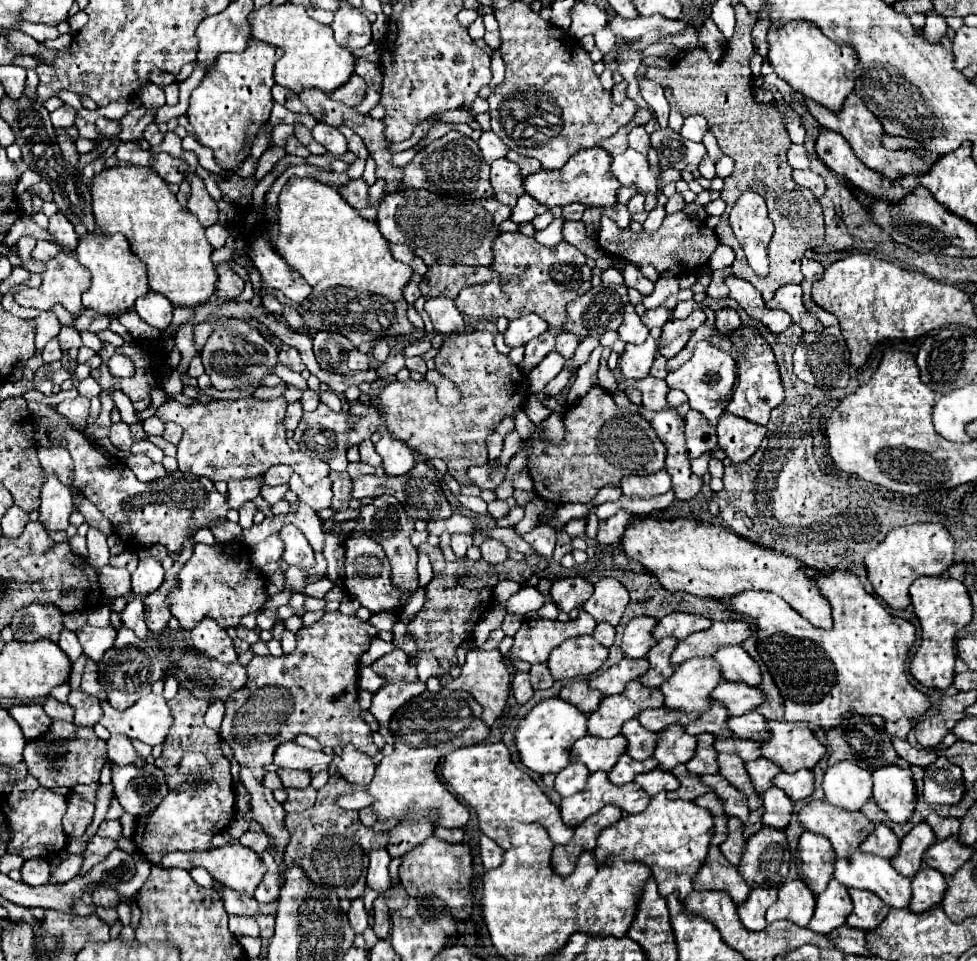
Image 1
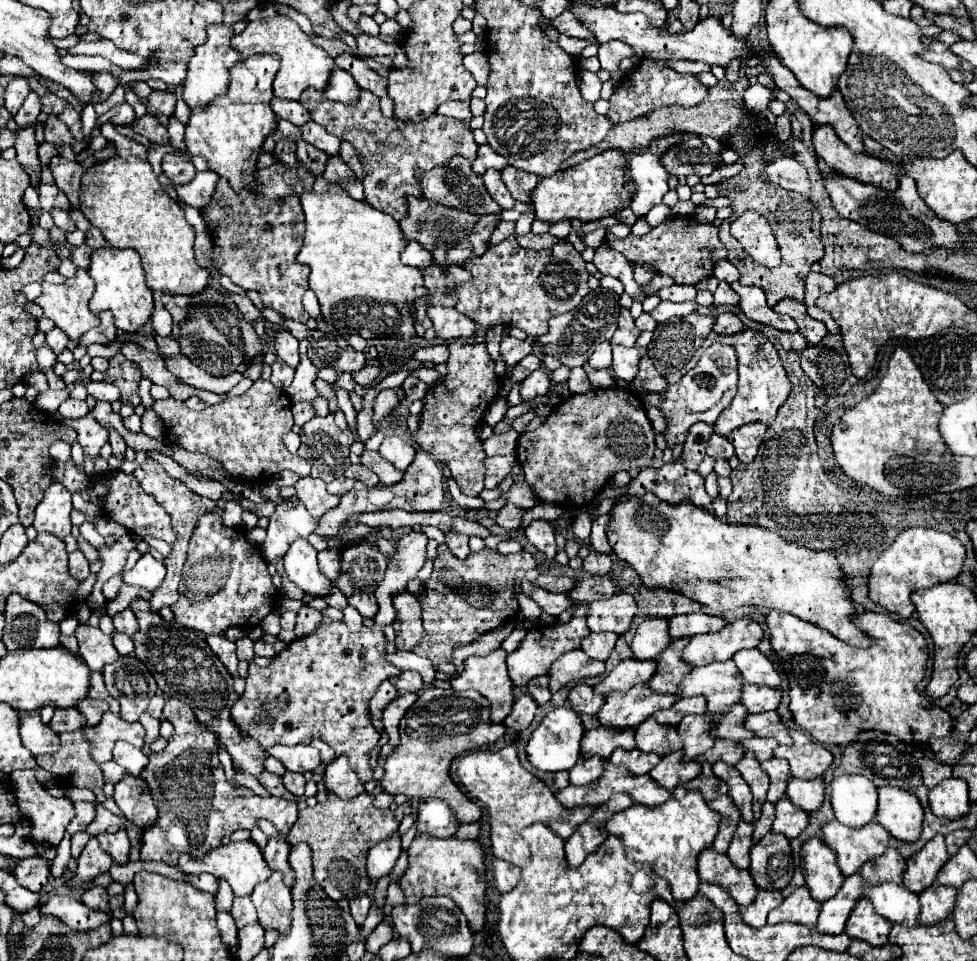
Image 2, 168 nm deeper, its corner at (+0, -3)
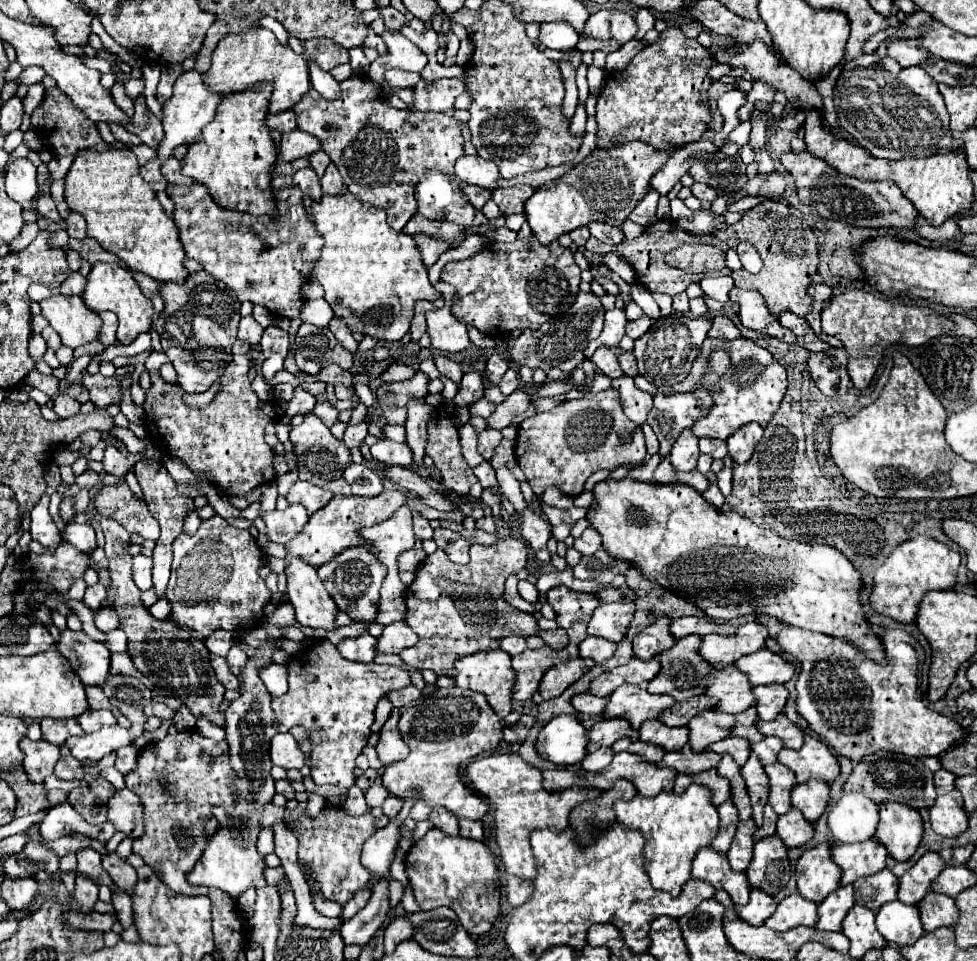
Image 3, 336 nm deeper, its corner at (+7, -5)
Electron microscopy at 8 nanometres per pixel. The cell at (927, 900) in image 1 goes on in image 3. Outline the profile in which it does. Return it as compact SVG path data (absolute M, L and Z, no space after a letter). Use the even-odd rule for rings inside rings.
M937 892L925 894L925 898L919 902L919 912L921 912L921 922L925 932L933 932L943 926L953 928L959 918L955 900L951 896L937 894Z

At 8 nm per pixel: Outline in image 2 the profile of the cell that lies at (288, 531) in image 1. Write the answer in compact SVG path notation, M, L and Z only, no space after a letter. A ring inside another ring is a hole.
M304 538L290 544L290 550L284 556L284 568L288 578L308 594L326 596L332 588L332 582L318 570L314 546Z

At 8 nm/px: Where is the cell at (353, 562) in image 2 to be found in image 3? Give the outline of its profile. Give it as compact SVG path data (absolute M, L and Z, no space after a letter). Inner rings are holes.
M349 548L341 552L337 558L333 558L333 562L321 566L317 574L323 580L329 596L335 600L341 612L349 614L357 622L367 622L367 624L375 622L377 606L379 606L379 588L387 570L385 566L381 566L381 562L377 562L377 558L373 558L369 550Z

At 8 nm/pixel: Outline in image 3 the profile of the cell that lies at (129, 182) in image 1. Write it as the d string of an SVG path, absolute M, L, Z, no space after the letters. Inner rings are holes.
M87 148L77 152L65 176L65 200L73 212L85 218L87 236L117 254L133 272L143 272L157 282L183 282L187 278L179 230L173 218L163 212L155 192L139 176L139 162L131 150L97 152Z

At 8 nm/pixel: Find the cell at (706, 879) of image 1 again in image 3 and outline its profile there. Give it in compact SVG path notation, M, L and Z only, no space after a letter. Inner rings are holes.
M711 846L701 848L697 852L697 856L693 860L691 876L709 882L717 890L729 892L729 896L735 904L749 902L751 886L749 886L745 874L743 872L733 872L729 862L727 862L727 856L713 850Z

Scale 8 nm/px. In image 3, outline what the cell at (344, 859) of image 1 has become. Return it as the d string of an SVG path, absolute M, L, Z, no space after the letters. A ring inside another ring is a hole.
M323 808L317 818L299 814L299 822L287 820L289 828L293 828L299 838L299 858L313 868L323 896L341 906L349 902L357 890L365 888L371 878L371 874L361 866L359 856L363 842L377 830L373 826L373 820L375 818L369 812L355 818L341 808Z

